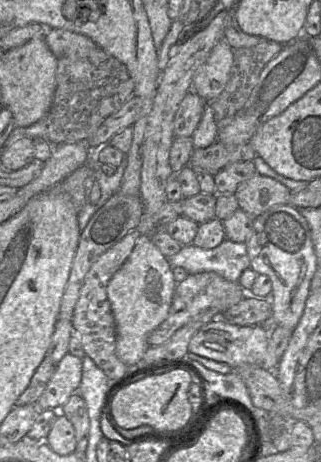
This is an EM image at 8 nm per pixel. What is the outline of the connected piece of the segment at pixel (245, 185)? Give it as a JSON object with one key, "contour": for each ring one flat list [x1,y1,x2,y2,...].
{"contour":[[256,172,239,185,234,193,239,208,256,218,275,205,290,203,290,190,277,180]]}

